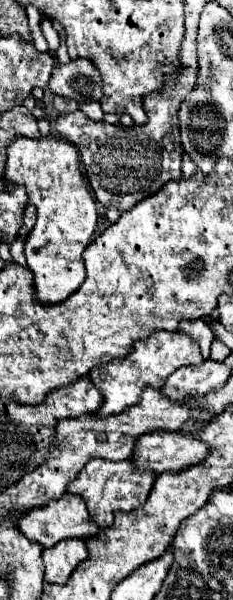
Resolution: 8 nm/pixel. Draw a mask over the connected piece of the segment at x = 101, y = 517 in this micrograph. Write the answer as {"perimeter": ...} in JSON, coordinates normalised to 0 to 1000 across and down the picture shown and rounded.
{"perimeter":[[[395,765],[378,768],[378,775],[361,775],[361,782],[335,788],[335,795],[318,802],[300,802],[283,808],[283,818],[309,825],[343,825],[369,835],[378,855],[403,865],[403,872],[429,882],[455,882],[481,875],[489,865],[489,852],[567,852],[592,848],[601,842],[618,842],[652,808],[661,808],[670,792],[635,788],[635,785],[592,785],[567,768],[446,768],[446,765]]]}

